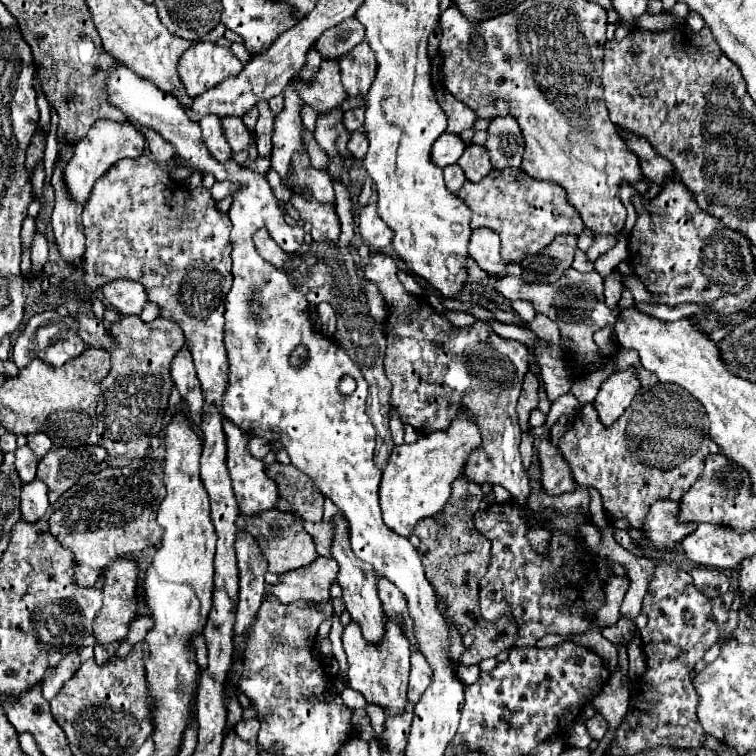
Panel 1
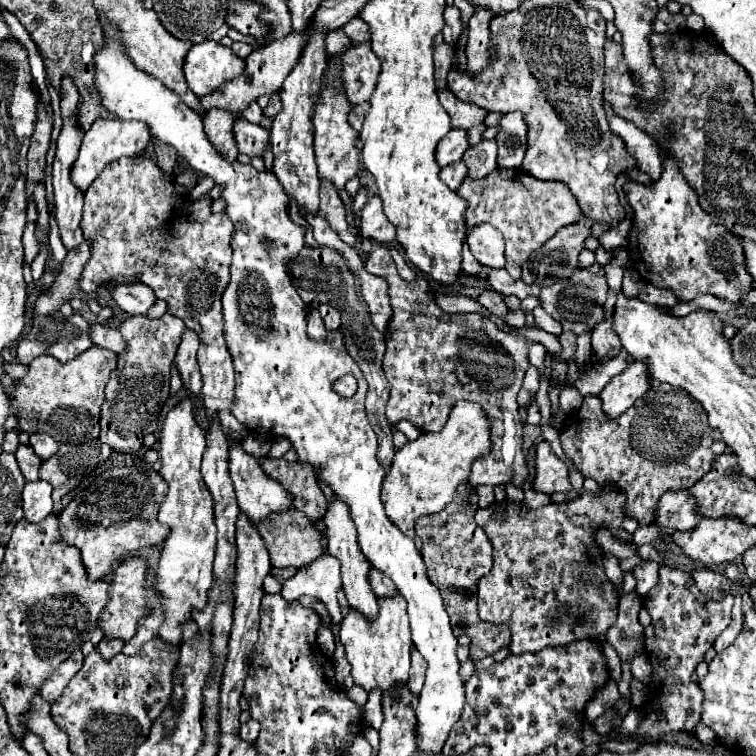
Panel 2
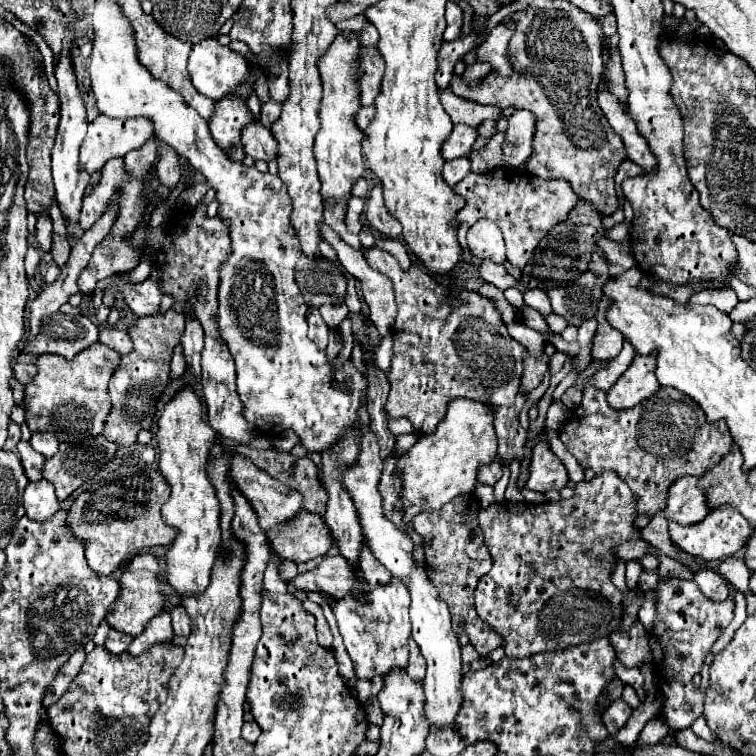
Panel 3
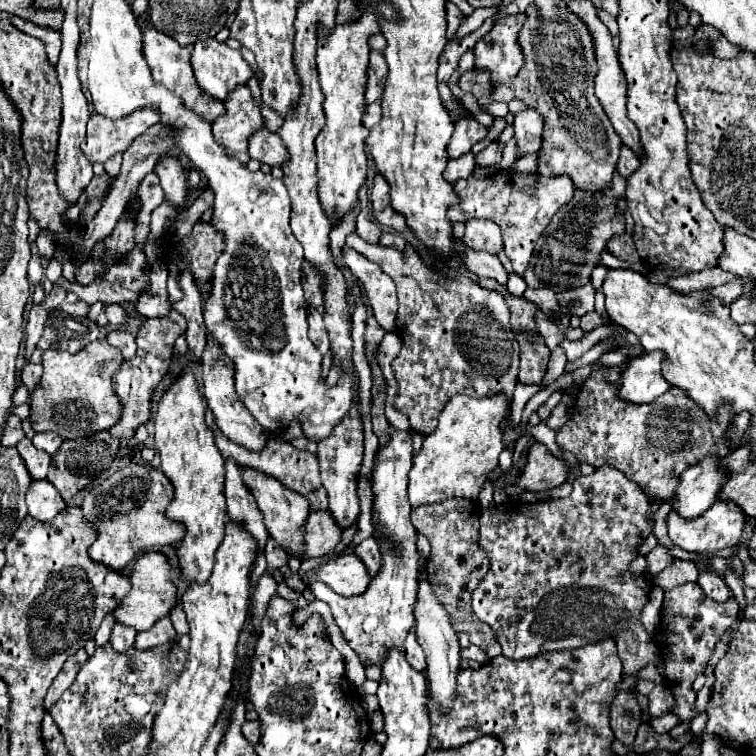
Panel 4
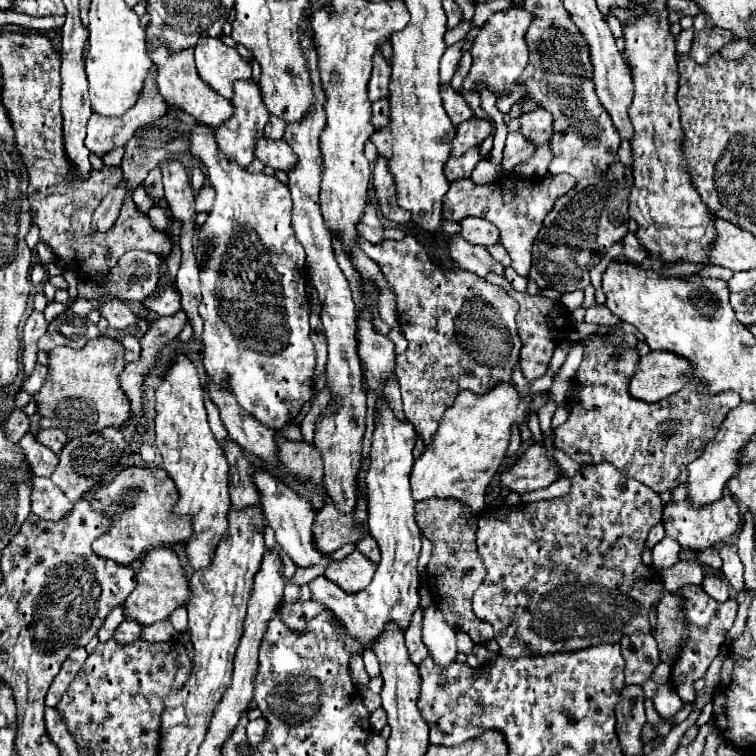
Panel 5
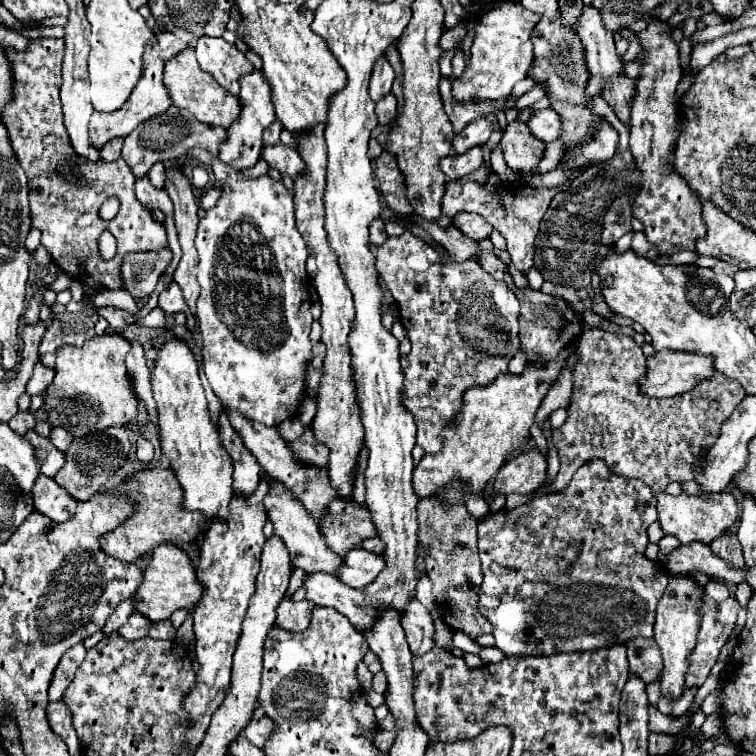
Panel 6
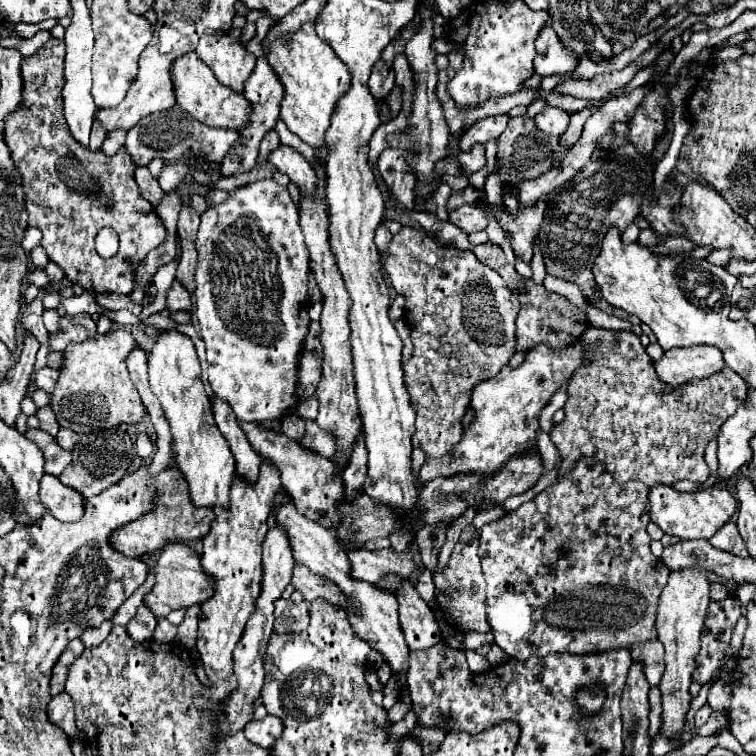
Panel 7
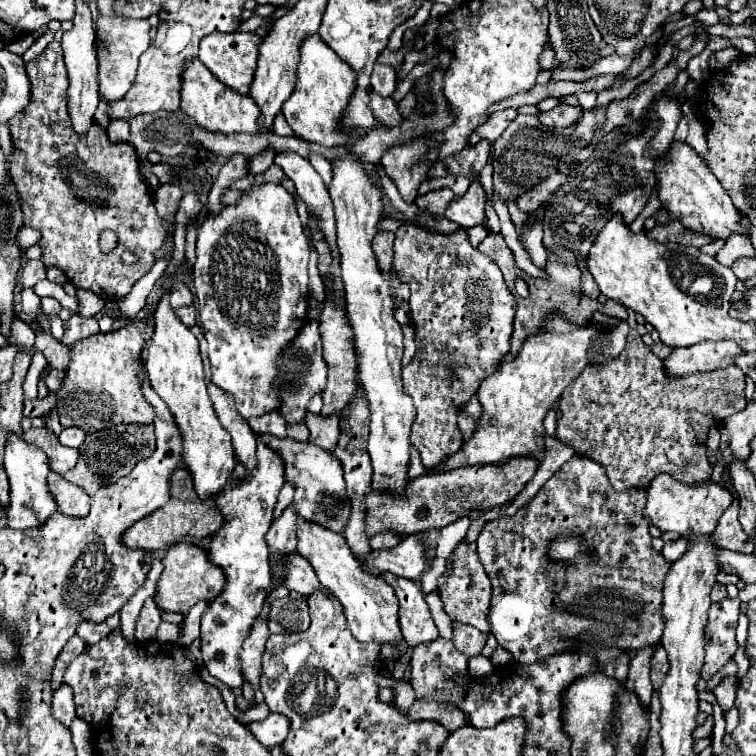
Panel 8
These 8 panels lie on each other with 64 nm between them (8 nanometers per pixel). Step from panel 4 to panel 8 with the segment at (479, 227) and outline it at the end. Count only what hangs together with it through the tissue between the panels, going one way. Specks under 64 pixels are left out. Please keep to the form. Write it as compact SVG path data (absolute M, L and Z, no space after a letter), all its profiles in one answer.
M472 180L468 192L460 198L454 198L444 216L464 228L472 228L484 224L484 208L486 208L486 192L478 180Z

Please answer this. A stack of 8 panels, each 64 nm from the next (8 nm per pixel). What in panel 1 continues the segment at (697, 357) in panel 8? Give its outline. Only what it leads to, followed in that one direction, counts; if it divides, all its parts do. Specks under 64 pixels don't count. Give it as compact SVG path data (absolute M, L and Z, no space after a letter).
M628 368L622 372L614 372L602 386L598 396L594 398L598 416L602 424L616 422L622 412L630 406L634 396L640 392L642 384L636 374L636 368Z

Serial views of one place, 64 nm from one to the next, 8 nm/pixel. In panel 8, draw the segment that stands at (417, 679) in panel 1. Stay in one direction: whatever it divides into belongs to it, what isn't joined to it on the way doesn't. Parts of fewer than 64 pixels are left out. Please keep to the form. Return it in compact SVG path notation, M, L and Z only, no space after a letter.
M390 572L380 574L382 580L386 580L398 600L400 600L400 628L402 628L402 636L406 638L406 642L410 646L418 646L422 642L430 642L438 638L438 628L434 626L434 620L430 616L428 604L424 600L424 594L420 590L420 586L408 578L400 578L400 576L392 576Z

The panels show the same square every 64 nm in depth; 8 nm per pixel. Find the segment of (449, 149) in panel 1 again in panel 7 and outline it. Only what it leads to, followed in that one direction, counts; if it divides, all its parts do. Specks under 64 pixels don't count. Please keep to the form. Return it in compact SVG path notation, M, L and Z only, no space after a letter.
M498 114L498 116L490 116L490 118L484 118L484 120L478 120L476 124L472 124L464 132L464 136L460 140L460 150L468 152L478 142L486 144L488 140L496 140L504 132L508 122L510 122L508 114Z

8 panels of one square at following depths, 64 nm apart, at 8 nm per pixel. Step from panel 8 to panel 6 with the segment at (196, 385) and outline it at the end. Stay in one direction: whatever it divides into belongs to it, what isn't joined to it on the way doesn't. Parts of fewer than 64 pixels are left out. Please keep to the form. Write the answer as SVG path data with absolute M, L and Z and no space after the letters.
M170 338L160 346L152 368L152 392L160 412L162 452L184 488L182 506L186 510L202 510L206 518L228 516L234 464L220 442L216 424L210 420L204 388L198 378L198 362L186 342Z

